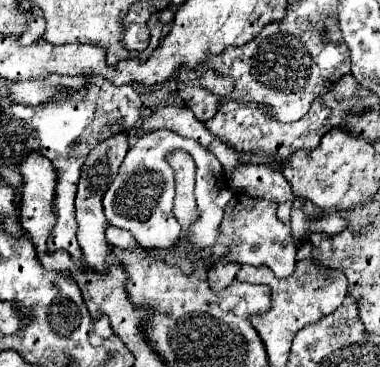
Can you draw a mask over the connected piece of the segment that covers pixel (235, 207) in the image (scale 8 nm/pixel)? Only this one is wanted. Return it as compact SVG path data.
M236 194L226 210L224 210L224 220L220 226L220 238L212 248L192 248L190 252L180 250L178 244L170 250L152 250L158 254L158 258L164 258L170 264L178 264L186 274L192 270L192 262L198 258L204 258L208 264L216 264L220 258L240 262L240 264L250 264L250 266L260 266L266 264L276 278L286 278L294 272L296 268L296 246L290 236L290 224L284 224L276 216L276 204L266 198L250 198L246 194Z

